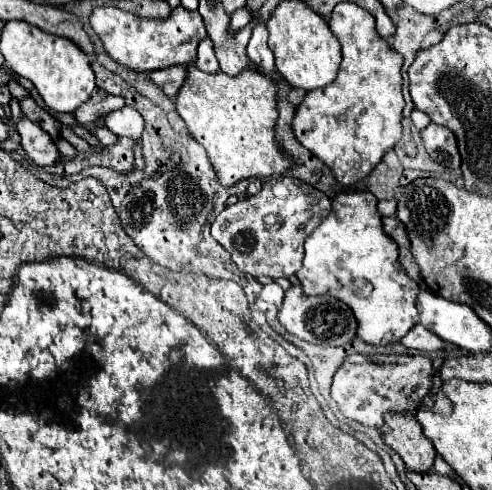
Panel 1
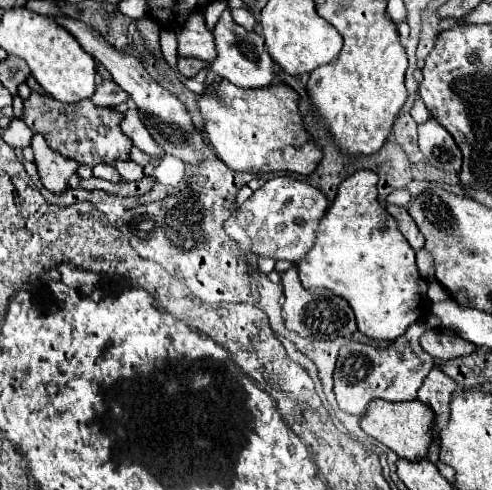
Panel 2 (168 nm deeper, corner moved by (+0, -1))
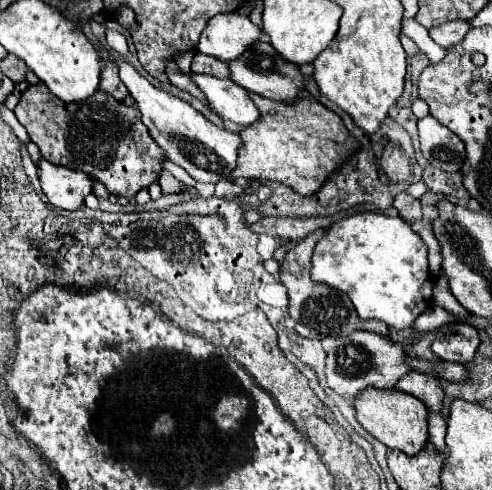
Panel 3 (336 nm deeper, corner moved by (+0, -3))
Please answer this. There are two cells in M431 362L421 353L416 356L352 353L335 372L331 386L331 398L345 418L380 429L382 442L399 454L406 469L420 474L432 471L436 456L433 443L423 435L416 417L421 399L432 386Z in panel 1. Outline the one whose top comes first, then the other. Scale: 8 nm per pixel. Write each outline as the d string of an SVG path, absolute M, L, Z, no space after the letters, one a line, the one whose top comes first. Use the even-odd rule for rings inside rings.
M352 353L347 356L343 364L337 369L333 376L333 386L331 386L331 398L339 406L341 414L349 420L355 420L363 426L375 429L384 429L384 415L388 413L401 413L413 411L418 408L421 399L427 395L432 386L432 360L421 353L418 355L402 354L365 354Z
M418 408L384 415L384 429L380 437L383 443L399 454L406 469L424 474L432 471L436 451L431 440L423 435L417 411Z

